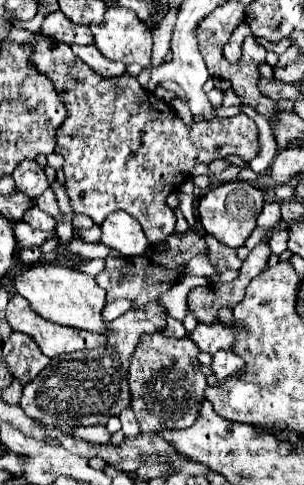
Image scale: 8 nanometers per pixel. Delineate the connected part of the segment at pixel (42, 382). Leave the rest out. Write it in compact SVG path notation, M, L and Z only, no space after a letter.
M155 304L125 312L123 316L107 324L107 344L103 344L103 348L87 352L69 352L51 358L47 368L43 368L43 372L39 372L39 376L23 388L19 406L27 412L27 416L47 424L49 428L59 428L61 432L71 432L77 426L105 426L111 416L119 416L129 406L127 376L131 356L141 336L157 332L163 326L163 308Z

